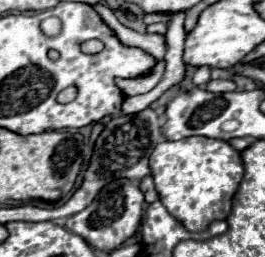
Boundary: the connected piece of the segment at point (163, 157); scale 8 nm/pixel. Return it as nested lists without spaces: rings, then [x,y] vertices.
[[[209,137],[159,143],[149,157],[149,169],[161,203],[175,219],[181,219],[187,231],[201,231],[211,221],[229,215],[231,199],[245,171],[239,151],[235,151],[227,141]]]

